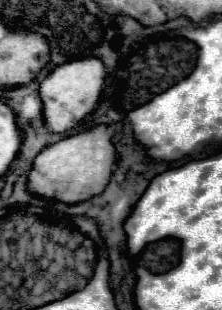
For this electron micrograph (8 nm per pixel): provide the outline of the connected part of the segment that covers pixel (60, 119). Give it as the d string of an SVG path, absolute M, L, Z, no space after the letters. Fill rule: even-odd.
M82 58L82 60L72 60L72 62L58 66L40 84L46 126L52 132L70 130L76 122L80 122L86 114L94 110L94 106L98 104L100 92L104 88L104 80L106 80L106 66L100 58Z

